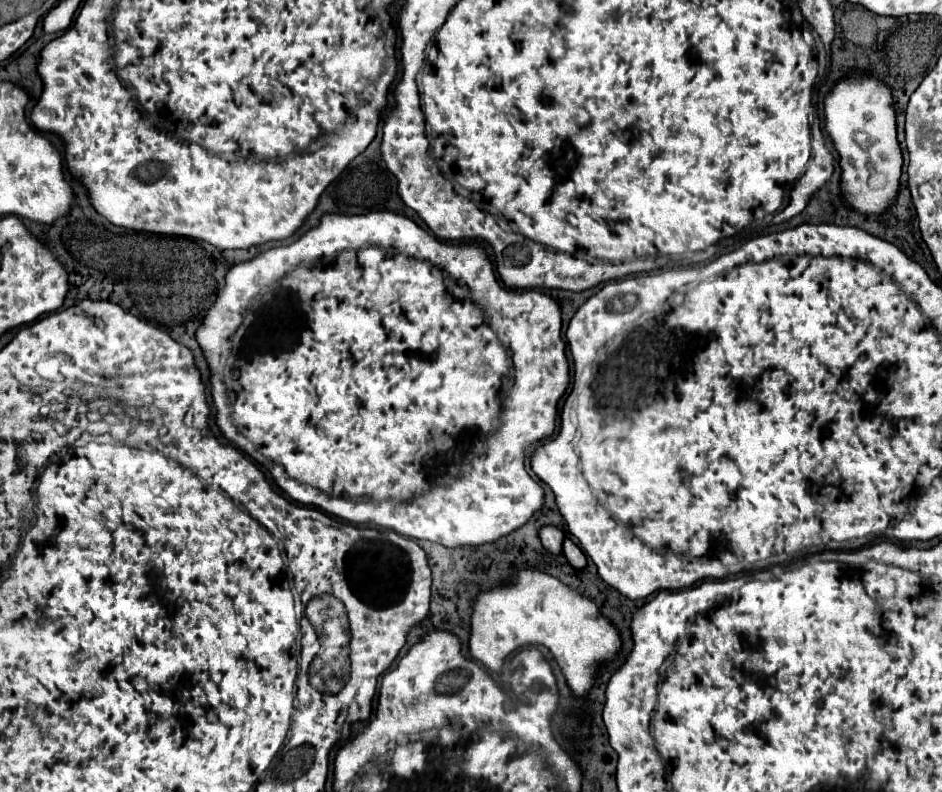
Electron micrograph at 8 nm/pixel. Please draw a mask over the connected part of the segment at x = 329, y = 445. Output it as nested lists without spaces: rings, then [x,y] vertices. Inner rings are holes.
[[[369,212],[369,214],[363,214],[363,216],[337,216],[337,214],[325,214],[323,218],[321,218],[321,222],[319,222],[319,226],[315,226],[315,228],[311,228],[309,232],[305,232],[297,242],[293,242],[293,244],[289,244],[289,246],[279,246],[279,248],[273,248],[273,250],[267,250],[267,252],[263,252],[263,254],[259,254],[259,256],[255,256],[253,260],[249,260],[249,262],[241,262],[241,264],[237,264],[237,266],[233,266],[231,270],[229,270],[229,276],[227,276],[227,284],[225,284],[225,288],[221,290],[221,296],[217,296],[217,304],[213,304],[213,308],[207,312],[207,316],[205,316],[205,320],[203,320],[203,326],[197,330],[197,342],[201,344],[201,348],[203,348],[203,352],[205,352],[205,358],[209,360],[209,366],[211,366],[211,372],[213,372],[213,376],[211,376],[211,394],[213,394],[213,402],[215,402],[215,408],[217,408],[217,424],[219,424],[219,428],[221,428],[221,432],[223,432],[223,436],[227,438],[227,440],[231,440],[231,442],[235,442],[243,452],[247,452],[251,458],[255,458],[257,462],[261,462],[265,468],[269,468],[269,472],[271,472],[271,476],[275,478],[275,482],[277,482],[277,486],[283,490],[283,492],[287,492],[295,502],[299,502],[299,504],[305,504],[305,506],[315,506],[315,508],[321,508],[321,510],[325,510],[327,514],[331,514],[331,516],[337,516],[337,518],[341,518],[341,520],[345,520],[345,522],[351,522],[351,524],[361,524],[361,526],[372,526],[375,528],[385,528],[388,530],[395,530],[397,534],[401,534],[401,536],[407,536],[407,538],[413,538],[413,540],[431,540],[431,542],[439,542],[441,546],[447,546],[447,548],[457,548],[457,546],[481,546],[481,544],[487,544],[487,542],[495,542],[497,538],[501,538],[501,536],[507,536],[509,532],[513,532],[513,530],[517,530],[521,524],[525,524],[539,508],[541,508],[541,504],[543,504],[543,488],[539,486],[539,482],[535,482],[529,474],[527,474],[527,470],[525,470],[525,454],[523,454],[523,448],[529,444],[529,442],[537,442],[537,440],[541,440],[541,438],[547,438],[547,436],[551,436],[553,434],[553,430],[555,430],[555,416],[557,416],[557,402],[559,402],[559,398],[565,394],[565,390],[567,390],[567,386],[569,386],[569,364],[567,364],[567,358],[565,358],[566,353],[566,343],[561,334],[561,312],[559,312],[559,306],[557,306],[557,302],[553,300],[553,298],[549,298],[547,294],[541,294],[541,292],[537,292],[537,290],[529,290],[529,292],[509,292],[509,290],[505,290],[505,288],[501,288],[499,286],[499,282],[495,280],[495,272],[493,272],[493,266],[491,266],[491,262],[489,262],[489,258],[485,256],[485,252],[481,250],[481,248],[477,248],[477,246],[473,246],[473,244],[463,244],[463,246],[453,246],[453,244],[443,244],[443,242],[439,242],[435,236],[431,236],[429,232],[425,232],[423,228],[419,228],[413,220],[409,220],[409,218],[405,218],[405,216],[399,216],[399,214],[395,214],[395,212]],[[325,256],[335,256],[329,265],[325,268],[321,268],[321,264],[315,264],[317,260],[321,260],[321,258],[325,258]],[[301,264],[313,264],[313,268],[299,268]],[[277,280],[281,280],[281,288],[277,290],[277,296],[279,296],[279,300],[281,300],[281,296],[283,296],[283,300],[281,302],[287,302],[287,304],[283,304],[283,306],[287,306],[289,308],[289,322],[287,322],[287,342],[281,342],[281,344],[289,344],[289,340],[297,340],[297,336],[301,336],[301,343],[298,343],[293,347],[293,350],[290,353],[278,353],[274,354],[272,352],[268,352],[265,354],[256,354],[253,356],[249,362],[243,362],[241,364],[241,368],[235,368],[231,374],[229,374],[229,380],[225,380],[225,374],[223,374],[223,370],[225,370],[225,365],[227,363],[228,357],[231,355],[231,351],[233,351],[233,346],[231,343],[231,336],[241,325],[241,320],[243,320],[243,310],[247,310],[249,308],[249,304],[251,304],[251,300],[259,294],[259,290],[261,290],[261,286],[273,286]],[[415,300],[419,300],[419,306],[421,308],[415,308],[415,306],[409,306],[409,304],[415,304]],[[307,316],[309,319],[309,328],[306,328],[303,332],[301,332],[301,324],[307,324]],[[485,320],[487,320],[487,324],[495,330],[495,334],[499,336],[499,340],[503,342],[503,346],[509,350],[509,356],[511,356],[511,360],[513,360],[513,368],[515,369],[515,378],[512,383],[509,385],[506,390],[507,396],[504,397],[503,401],[503,410],[501,410],[501,388],[505,388],[505,376],[509,376],[509,358],[505,356],[505,348],[501,348],[501,342],[497,340],[497,336],[493,336],[493,330],[485,324]]]

